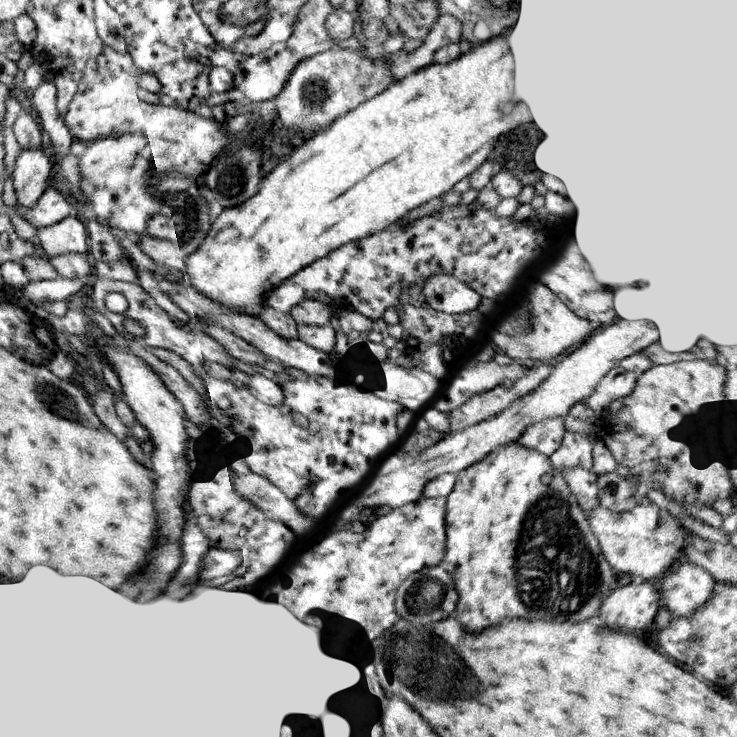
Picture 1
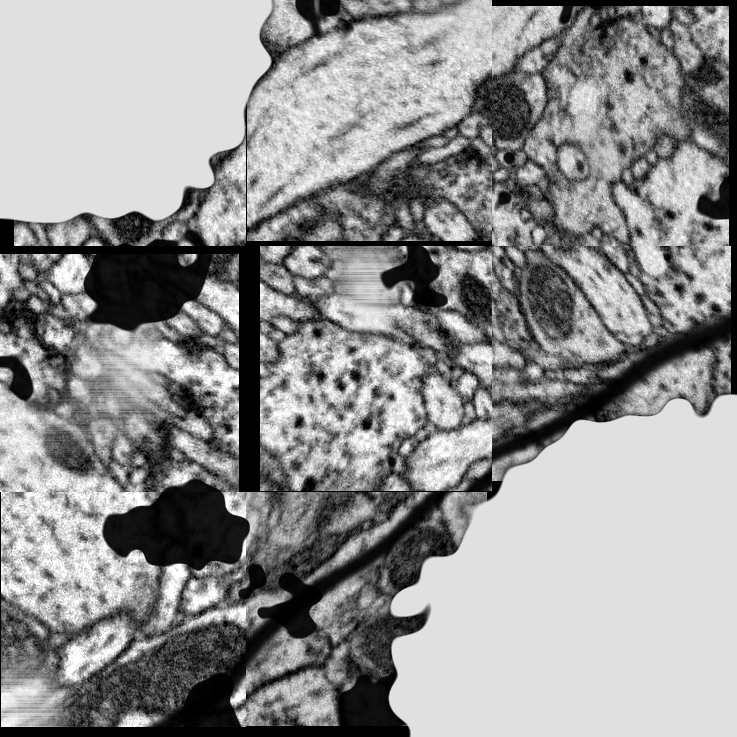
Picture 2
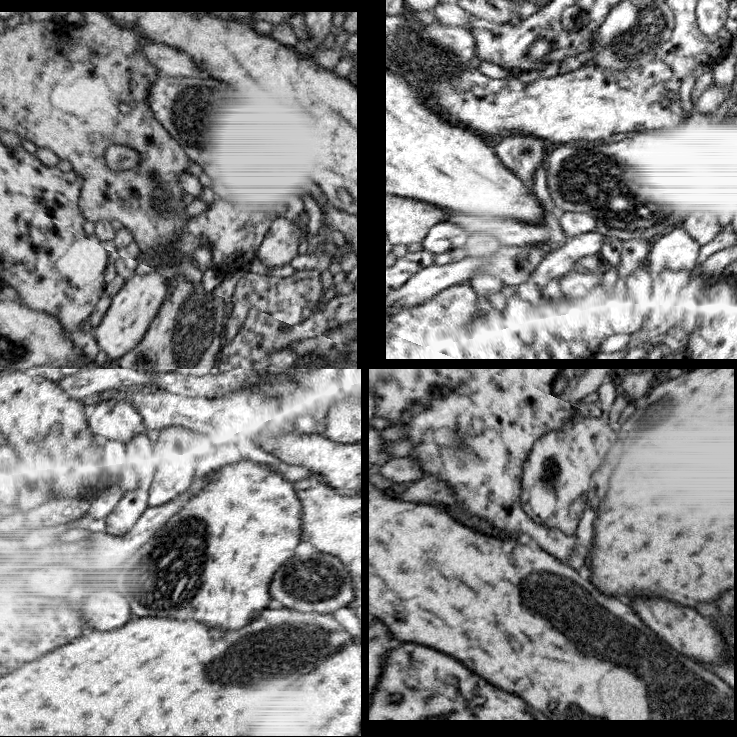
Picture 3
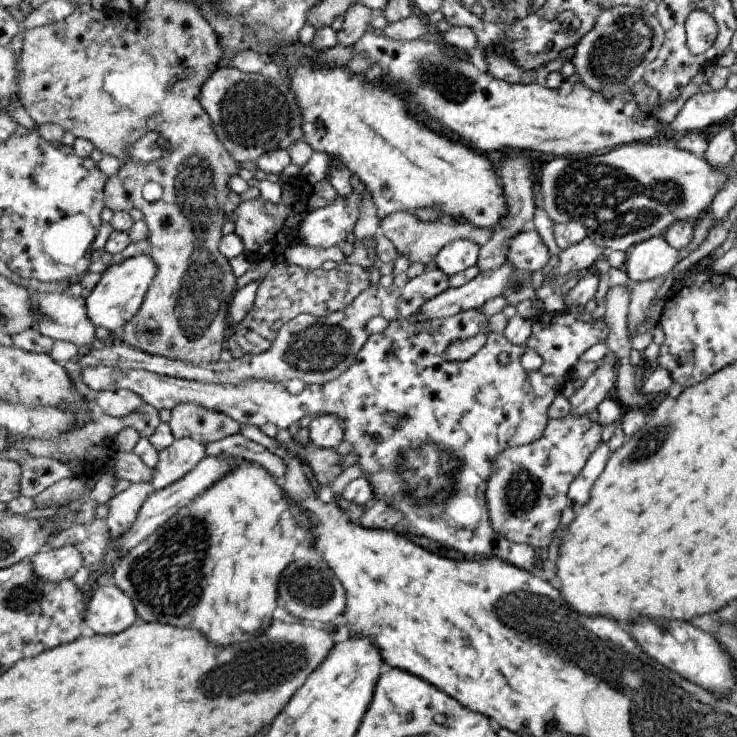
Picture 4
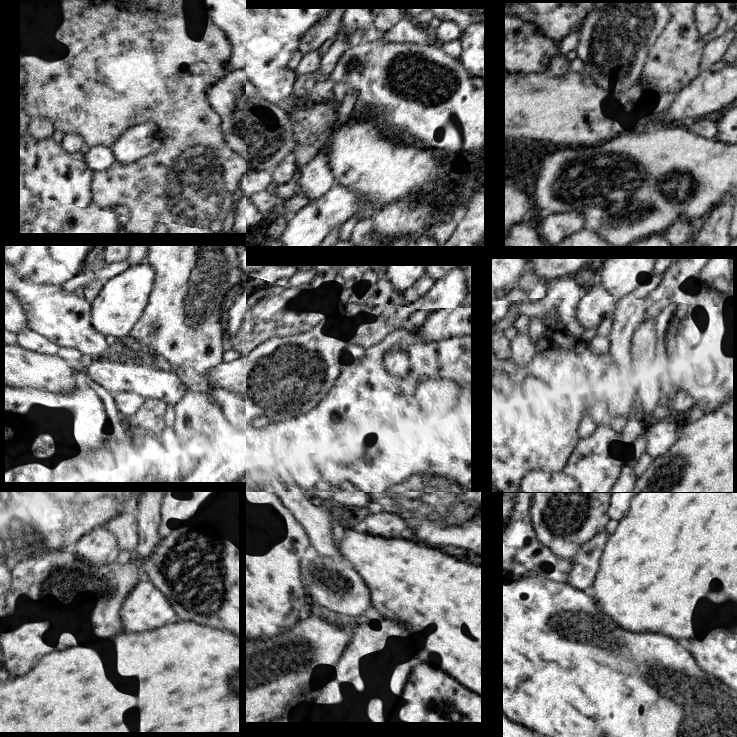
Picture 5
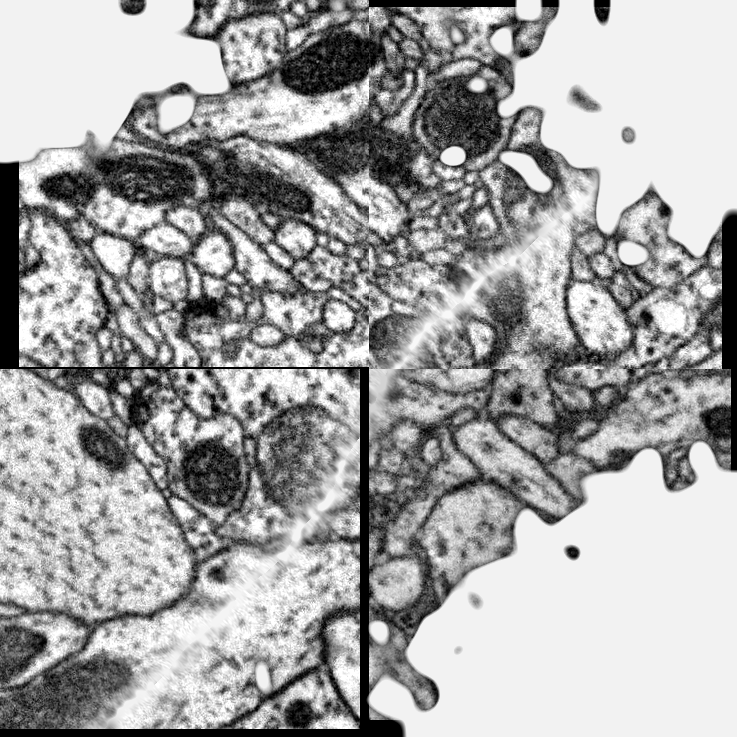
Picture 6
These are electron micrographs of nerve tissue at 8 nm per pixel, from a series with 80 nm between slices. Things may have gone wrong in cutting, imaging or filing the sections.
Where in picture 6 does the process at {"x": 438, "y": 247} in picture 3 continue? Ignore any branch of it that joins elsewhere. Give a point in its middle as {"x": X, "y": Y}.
{"x": 295, "y": 240}

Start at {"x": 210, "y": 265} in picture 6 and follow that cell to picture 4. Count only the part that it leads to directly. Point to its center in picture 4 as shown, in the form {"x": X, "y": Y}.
{"x": 528, "y": 251}

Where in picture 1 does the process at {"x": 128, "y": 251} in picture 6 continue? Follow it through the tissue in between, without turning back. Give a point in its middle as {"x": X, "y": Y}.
{"x": 67, "y": 237}

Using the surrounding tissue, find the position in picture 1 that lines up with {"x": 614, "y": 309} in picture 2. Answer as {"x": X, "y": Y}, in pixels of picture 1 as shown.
{"x": 584, "y": 290}

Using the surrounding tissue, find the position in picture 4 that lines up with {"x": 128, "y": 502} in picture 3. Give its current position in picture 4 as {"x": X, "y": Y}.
{"x": 128, "y": 489}

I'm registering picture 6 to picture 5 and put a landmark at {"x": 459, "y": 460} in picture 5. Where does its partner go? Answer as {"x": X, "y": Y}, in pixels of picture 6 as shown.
{"x": 281, "y": 400}

